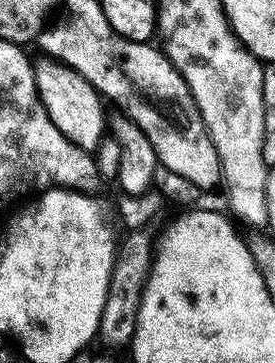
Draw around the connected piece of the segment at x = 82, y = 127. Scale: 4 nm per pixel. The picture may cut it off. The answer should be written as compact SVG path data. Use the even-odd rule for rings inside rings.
M47 57L35 60L34 70L36 88L50 121L54 121L54 125L58 125L61 133L74 146L81 147L83 151L89 153L95 152L94 149L99 145L104 131L106 135L105 104L102 102L100 92L94 90L76 71L72 71L63 63Z

